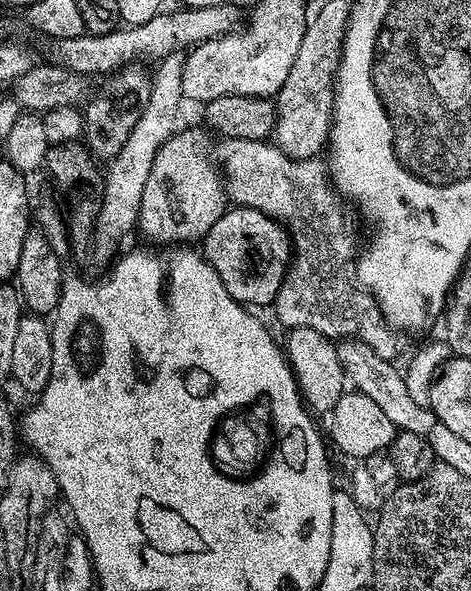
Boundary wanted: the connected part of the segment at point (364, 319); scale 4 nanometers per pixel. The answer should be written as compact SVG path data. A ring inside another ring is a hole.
M224 138L226 153L219 157L219 165L225 178L225 192L234 206L242 209L263 211L271 219L275 219L289 233L293 242L293 255L289 270L285 273L283 287L279 287L275 310L277 317L286 325L286 330L309 327L314 331L332 339L348 339L362 341L375 351L384 361L396 358L397 348L402 338L398 330L386 321L381 313L379 303L357 280L357 258L359 244L353 225L345 221L343 198L333 187L331 174L326 162L321 159L297 160L289 158L274 143L268 140L252 141L251 139Z

